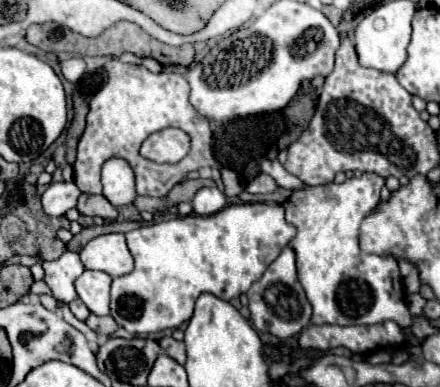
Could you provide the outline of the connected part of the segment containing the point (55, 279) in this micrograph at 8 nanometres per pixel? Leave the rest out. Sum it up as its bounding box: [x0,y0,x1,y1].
[42,251,86,303]

